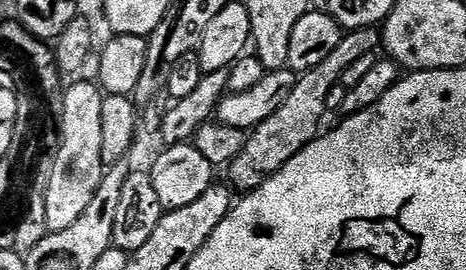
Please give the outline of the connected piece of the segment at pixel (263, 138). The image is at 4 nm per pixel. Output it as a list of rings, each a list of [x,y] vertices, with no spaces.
[[[376,27],[346,31],[339,46],[335,46],[335,50],[331,50],[331,54],[327,54],[327,58],[323,58],[319,66],[315,66],[298,79],[295,90],[291,90],[287,102],[283,102],[283,106],[279,106],[279,110],[275,110],[271,118],[267,118],[246,135],[243,150],[227,166],[230,180],[228,183],[238,193],[251,192],[264,180],[275,175],[280,168],[287,166],[287,162],[291,162],[295,154],[299,154],[308,144],[312,144],[322,131],[321,119],[326,119],[327,116],[324,103],[331,86],[341,83],[343,70],[347,70],[351,62],[376,53],[381,47],[381,34]]]

